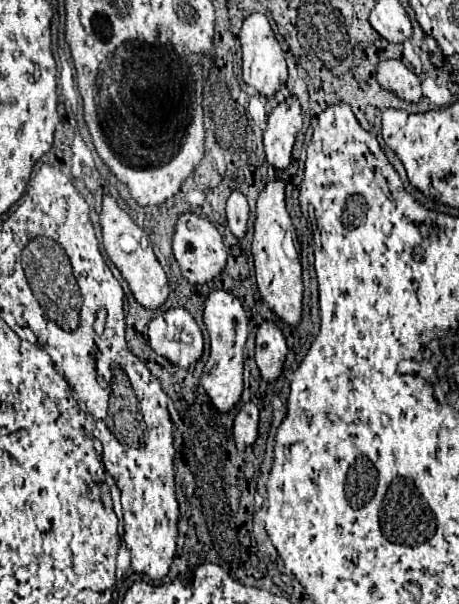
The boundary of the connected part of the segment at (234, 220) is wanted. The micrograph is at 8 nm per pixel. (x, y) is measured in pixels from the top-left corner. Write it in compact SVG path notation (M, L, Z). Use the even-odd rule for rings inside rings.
M234 191L226 205L226 217L228 227L236 239L242 239L246 235L246 223L248 223L248 201L242 193Z

